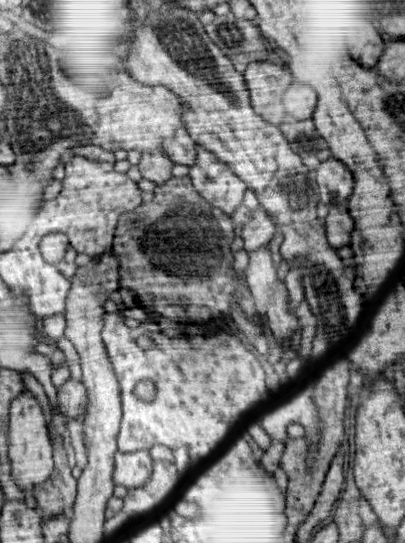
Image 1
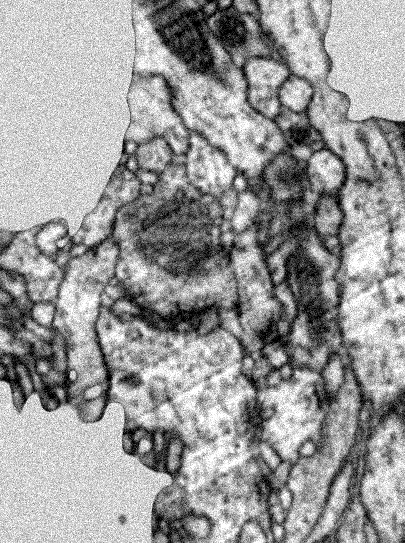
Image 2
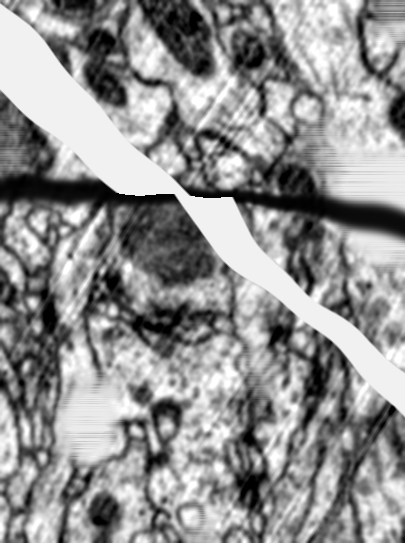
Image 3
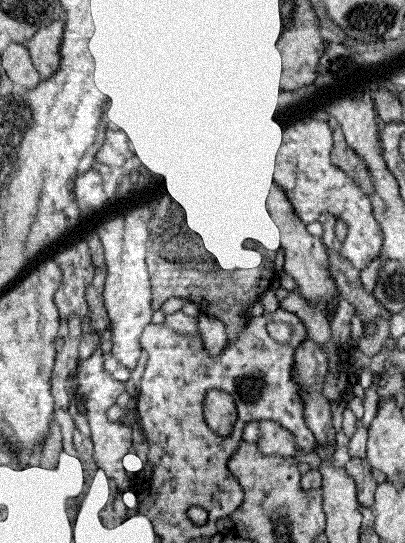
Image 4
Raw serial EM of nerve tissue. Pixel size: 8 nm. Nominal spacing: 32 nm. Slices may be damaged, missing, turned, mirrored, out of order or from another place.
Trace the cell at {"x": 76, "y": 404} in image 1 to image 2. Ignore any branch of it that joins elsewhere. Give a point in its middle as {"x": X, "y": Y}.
{"x": 54, "y": 380}

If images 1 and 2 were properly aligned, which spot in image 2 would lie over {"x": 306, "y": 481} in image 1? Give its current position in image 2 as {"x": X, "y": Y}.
{"x": 311, "y": 496}

